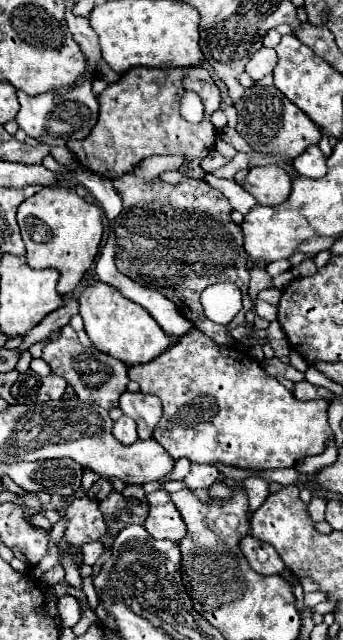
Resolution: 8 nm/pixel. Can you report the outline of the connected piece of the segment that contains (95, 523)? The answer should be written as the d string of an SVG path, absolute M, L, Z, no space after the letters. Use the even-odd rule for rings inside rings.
M90 497L74 499L66 507L66 519L68 519L68 527L66 527L66 533L60 539L58 547L76 561L76 557L80 557L80 555L74 555L70 551L70 545L74 545L80 553L80 547L84 543L100 539L100 535L104 535L107 527L103 515L100 515L100 511L96 507L96 501Z

